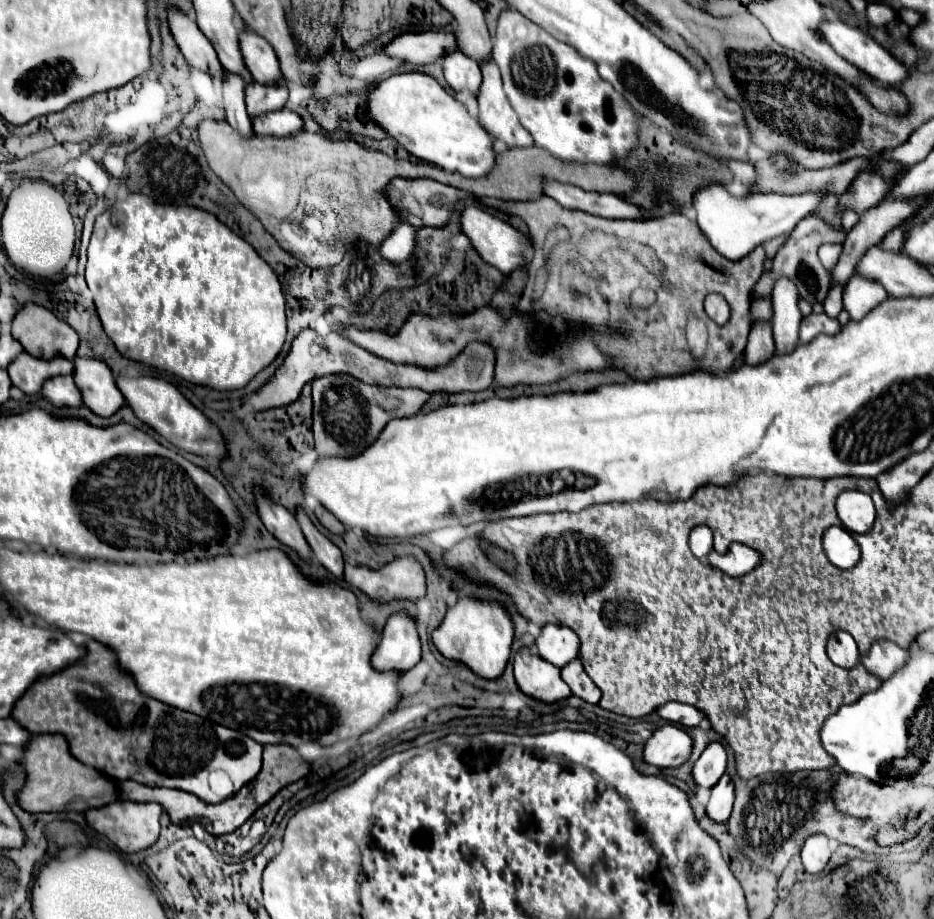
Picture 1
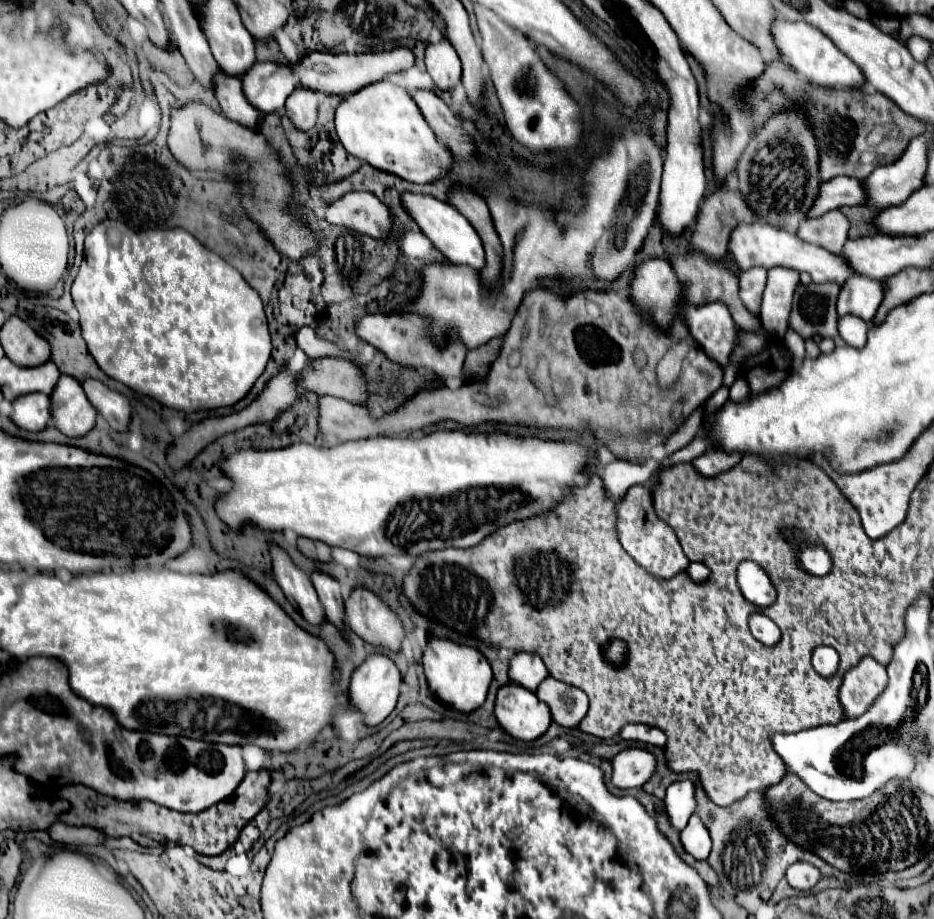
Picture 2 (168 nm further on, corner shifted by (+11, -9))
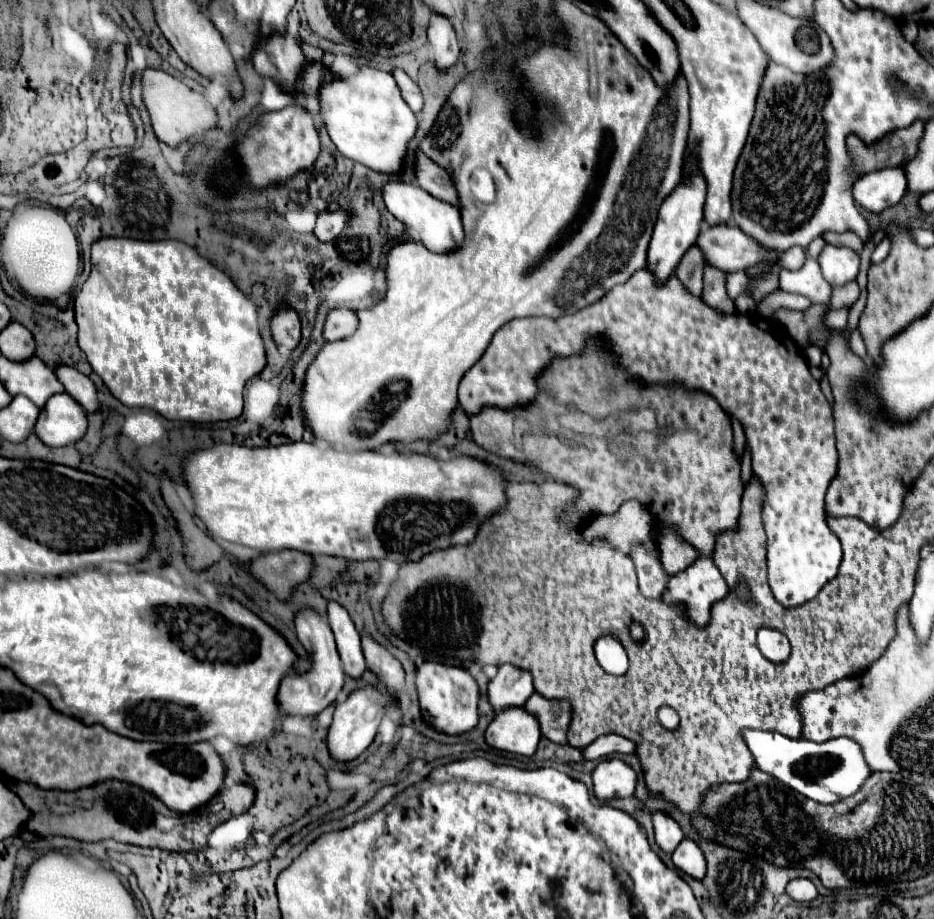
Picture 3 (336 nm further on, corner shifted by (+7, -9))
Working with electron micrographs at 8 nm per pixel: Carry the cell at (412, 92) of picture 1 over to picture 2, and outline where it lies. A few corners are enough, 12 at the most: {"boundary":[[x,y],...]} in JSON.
{"boundary":[[376,81],[346,95],[342,147],[410,183],[450,173],[408,91]]}

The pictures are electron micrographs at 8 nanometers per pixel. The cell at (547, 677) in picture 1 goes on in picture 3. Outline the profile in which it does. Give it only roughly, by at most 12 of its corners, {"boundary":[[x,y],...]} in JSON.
{"boundary":[[524,707],[498,711],[488,745],[528,757],[542,731]]}

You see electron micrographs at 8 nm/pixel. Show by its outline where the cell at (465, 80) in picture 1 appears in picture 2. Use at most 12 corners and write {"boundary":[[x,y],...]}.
{"boundary":[[446,37],[426,47],[432,81],[448,91],[460,83],[462,65]]}

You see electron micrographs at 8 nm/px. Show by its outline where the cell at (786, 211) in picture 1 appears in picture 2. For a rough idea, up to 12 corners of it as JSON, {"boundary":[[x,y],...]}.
{"boundary":[[836,177],[820,185],[808,217],[864,205],[862,181]]}

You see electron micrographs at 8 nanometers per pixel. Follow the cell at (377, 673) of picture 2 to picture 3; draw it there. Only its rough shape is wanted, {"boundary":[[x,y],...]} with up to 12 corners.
{"boundary":[[380,687],[336,705],[328,731],[334,759],[352,761],[386,713]]}

